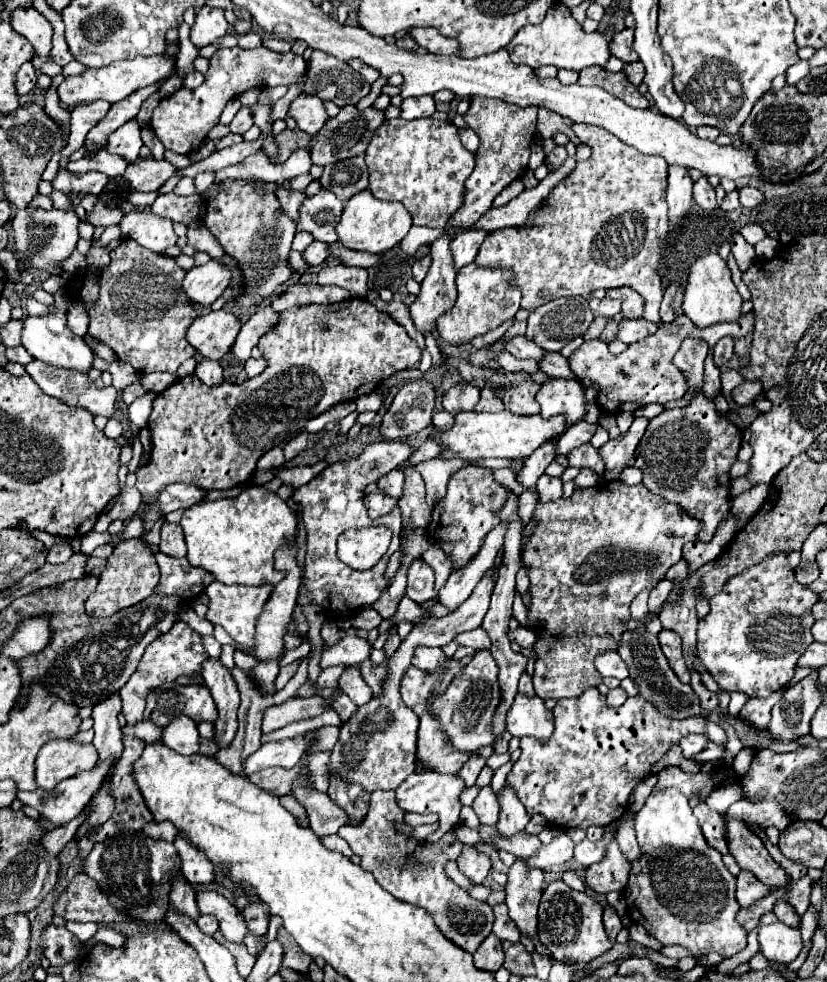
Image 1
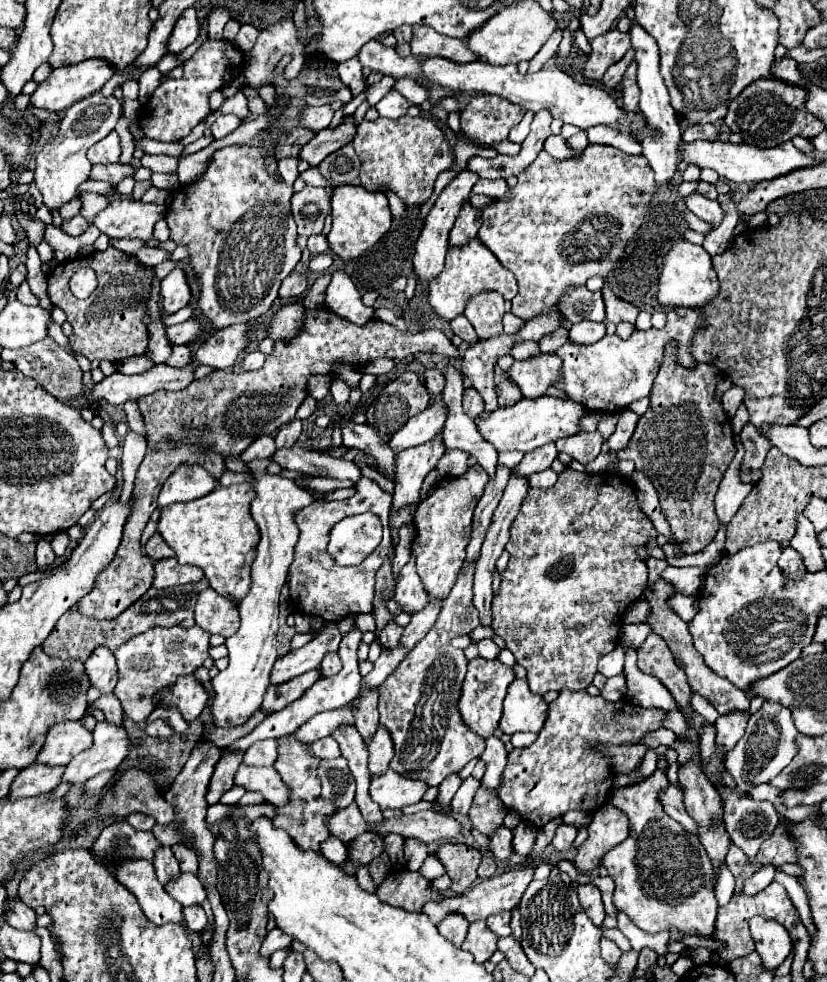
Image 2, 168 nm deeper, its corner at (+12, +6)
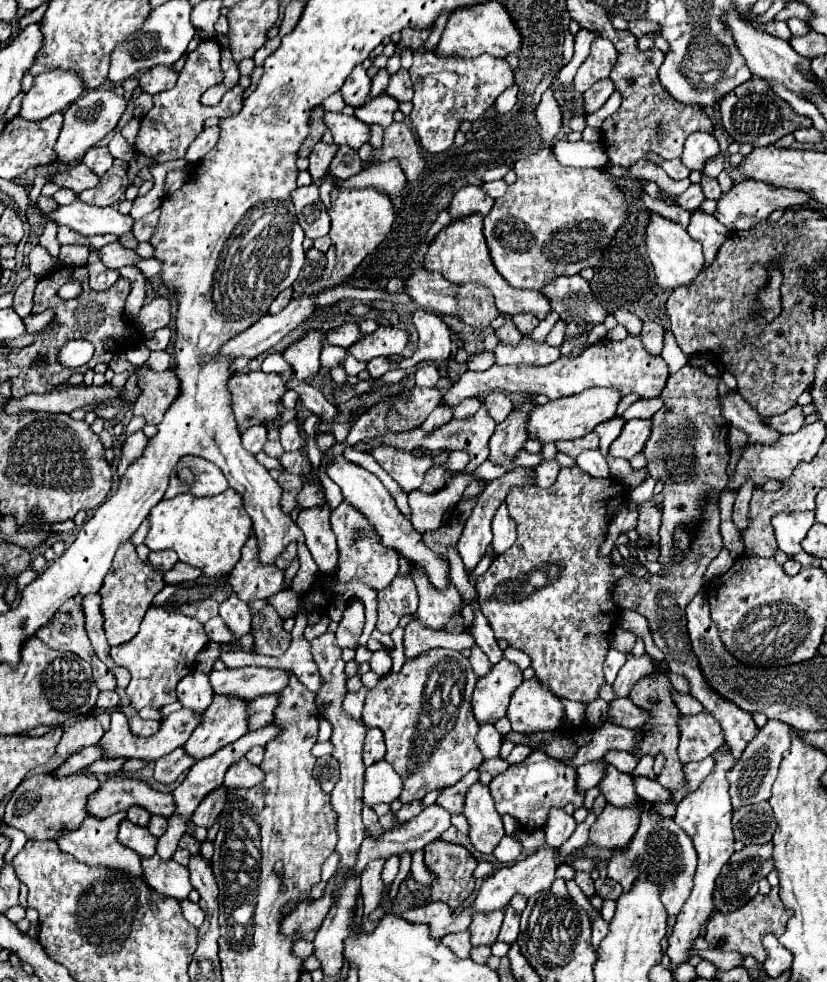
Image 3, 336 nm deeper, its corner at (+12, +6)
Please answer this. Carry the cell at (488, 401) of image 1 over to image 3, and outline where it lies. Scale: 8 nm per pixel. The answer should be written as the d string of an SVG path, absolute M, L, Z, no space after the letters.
M465 398L465 402L461 402L461 406L455 406L455 418L471 418L481 406L479 398Z

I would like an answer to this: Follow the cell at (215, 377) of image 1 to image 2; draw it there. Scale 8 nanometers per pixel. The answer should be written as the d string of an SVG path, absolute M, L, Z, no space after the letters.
M173 346L173 354L169 356L167 364L173 368L185 368L189 366L189 362L193 362L191 350L187 346Z

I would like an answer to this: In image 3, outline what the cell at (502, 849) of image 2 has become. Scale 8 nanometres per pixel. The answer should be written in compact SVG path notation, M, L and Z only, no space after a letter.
M475 782L465 794L463 816L469 822L469 840L481 854L491 854L499 840L505 836L501 816L493 806L489 788Z

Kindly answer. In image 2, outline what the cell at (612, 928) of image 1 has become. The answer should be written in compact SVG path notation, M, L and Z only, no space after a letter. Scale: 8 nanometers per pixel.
M583 884L583 886L577 886L577 892L579 892L581 906L587 912L587 916L591 918L591 922L595 926L603 926L605 910L603 910L603 900L601 900L599 888L593 884Z

